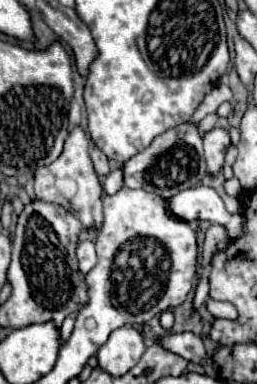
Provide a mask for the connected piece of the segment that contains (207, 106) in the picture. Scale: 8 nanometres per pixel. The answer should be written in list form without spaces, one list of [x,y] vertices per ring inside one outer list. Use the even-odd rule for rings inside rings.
[[[225,83],[217,85],[211,93],[207,93],[207,95],[205,95],[203,103],[199,105],[199,109],[195,111],[195,115],[191,117],[191,123],[193,123],[193,125],[197,125],[205,115],[215,113],[215,111],[217,111],[217,107],[219,107],[223,101],[231,101],[231,89],[229,89]]]

